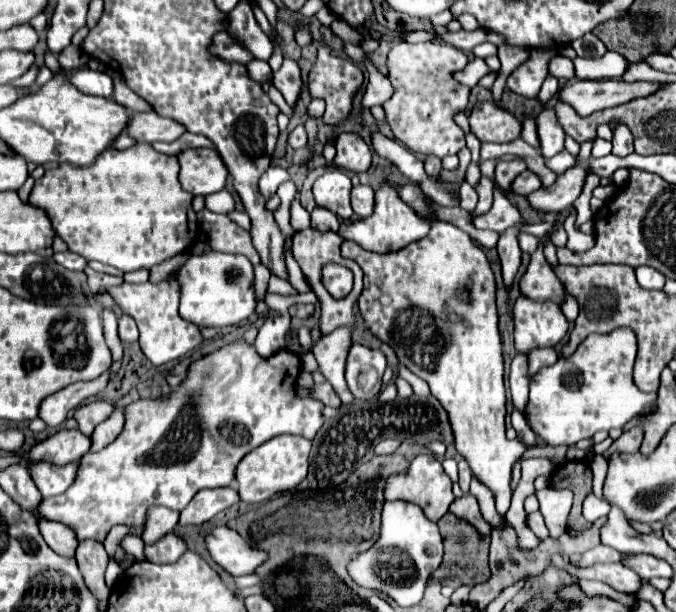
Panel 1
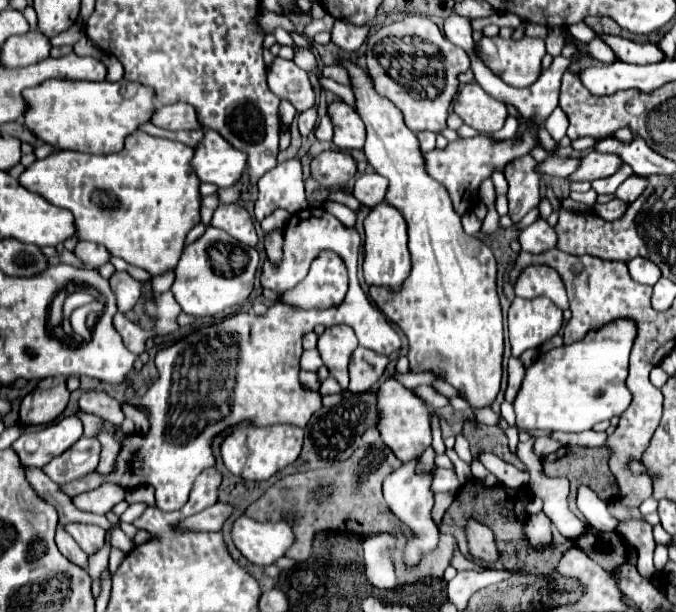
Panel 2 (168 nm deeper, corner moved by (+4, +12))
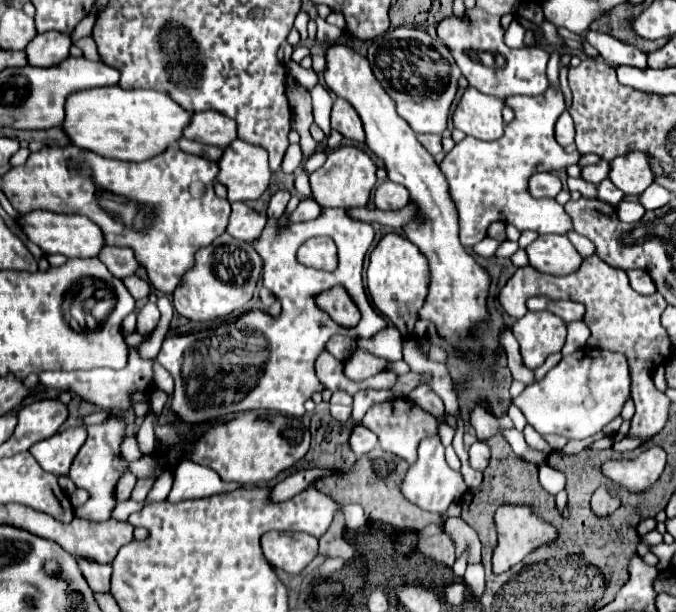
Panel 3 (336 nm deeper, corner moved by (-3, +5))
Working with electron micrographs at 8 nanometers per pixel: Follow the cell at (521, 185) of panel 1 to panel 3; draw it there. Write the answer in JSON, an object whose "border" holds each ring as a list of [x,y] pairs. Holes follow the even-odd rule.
{"border":[[[600,161],[596,165],[588,165],[588,167],[582,169],[582,177],[588,183],[594,183],[594,185],[602,183],[608,177],[608,173],[610,173],[610,163],[608,161]]]}

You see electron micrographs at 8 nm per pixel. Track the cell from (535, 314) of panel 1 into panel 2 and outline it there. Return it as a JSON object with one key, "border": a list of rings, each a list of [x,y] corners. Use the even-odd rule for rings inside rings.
{"border":[[[515,296],[509,308],[509,340],[513,348],[513,356],[519,356],[521,352],[529,348],[539,348],[545,340],[553,338],[563,326],[563,310],[557,308],[547,296],[537,296],[537,298],[519,298]]]}

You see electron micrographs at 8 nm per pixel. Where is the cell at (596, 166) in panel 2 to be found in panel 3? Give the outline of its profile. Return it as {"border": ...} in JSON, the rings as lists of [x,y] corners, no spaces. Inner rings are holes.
{"border":[[[632,151],[628,155],[616,157],[612,161],[612,183],[624,191],[624,195],[640,195],[644,189],[648,189],[656,173],[650,167],[650,155],[642,151]]]}

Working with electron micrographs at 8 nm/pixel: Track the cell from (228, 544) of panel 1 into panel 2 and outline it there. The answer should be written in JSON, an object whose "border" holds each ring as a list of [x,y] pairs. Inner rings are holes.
{"border":[[[239,516],[231,526],[231,538],[237,550],[253,564],[269,566],[281,558],[293,544],[293,532],[287,524],[255,522],[247,516]]]}

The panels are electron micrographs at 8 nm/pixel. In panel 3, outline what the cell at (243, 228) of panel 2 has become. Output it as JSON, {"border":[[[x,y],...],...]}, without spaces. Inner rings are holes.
{"border":[[[242,201],[232,203],[232,215],[230,215],[230,225],[228,233],[240,241],[252,243],[254,239],[260,237],[260,231],[266,225],[266,215],[260,215],[252,207],[248,207]]]}

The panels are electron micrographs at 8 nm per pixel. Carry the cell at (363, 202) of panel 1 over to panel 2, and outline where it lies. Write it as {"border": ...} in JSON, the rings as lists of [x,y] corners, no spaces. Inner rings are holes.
{"border":[[[375,172],[371,174],[363,174],[361,178],[355,180],[353,186],[353,196],[363,204],[363,206],[375,206],[385,198],[385,188],[387,188],[387,180]]]}

